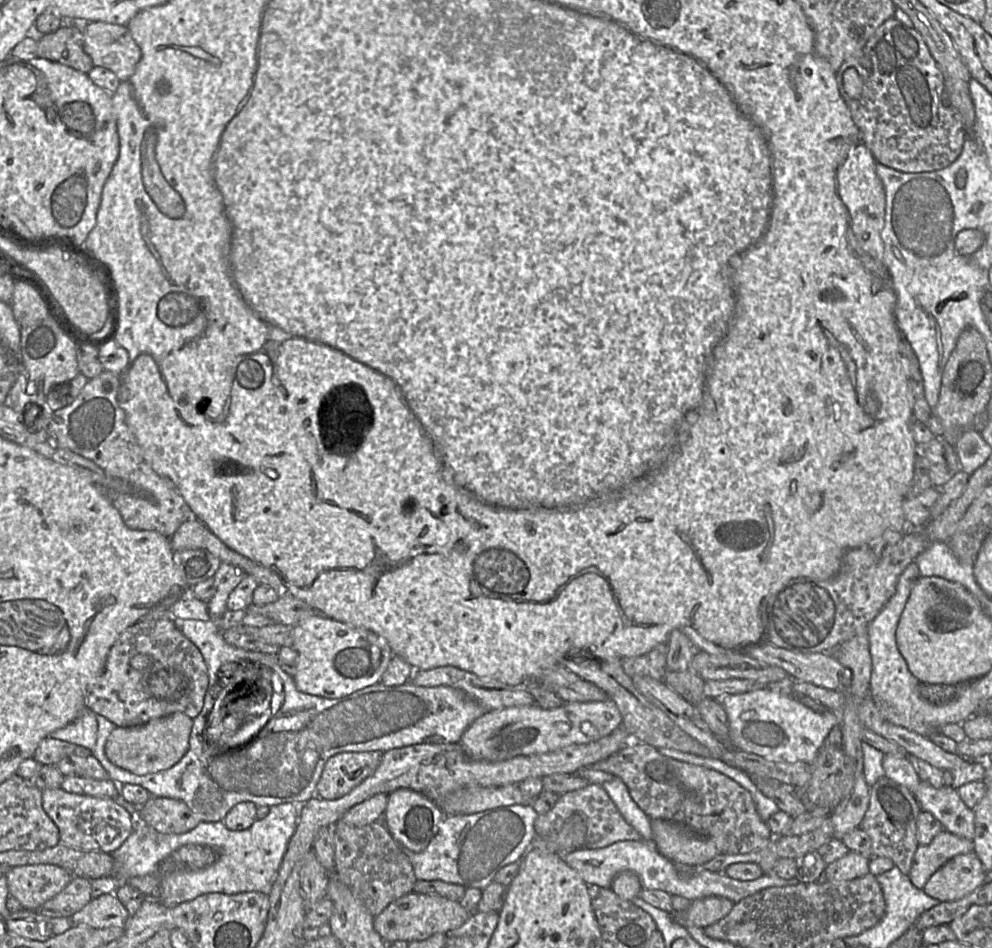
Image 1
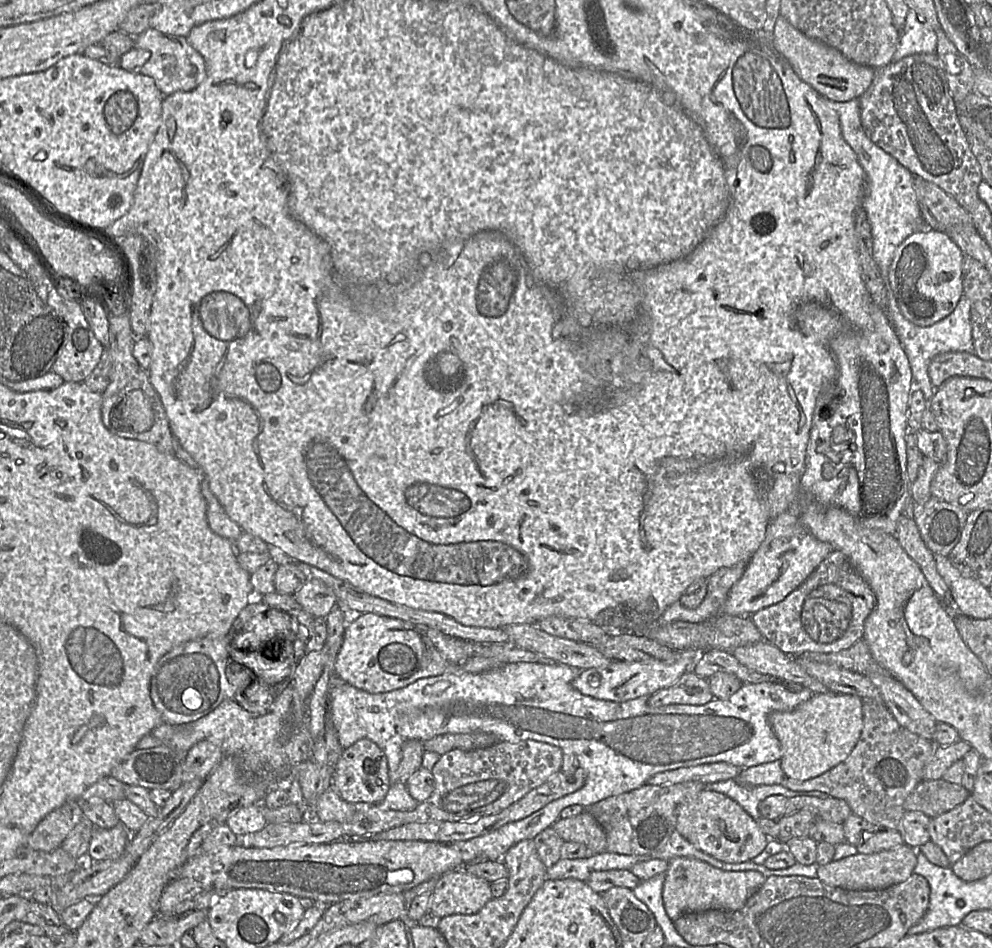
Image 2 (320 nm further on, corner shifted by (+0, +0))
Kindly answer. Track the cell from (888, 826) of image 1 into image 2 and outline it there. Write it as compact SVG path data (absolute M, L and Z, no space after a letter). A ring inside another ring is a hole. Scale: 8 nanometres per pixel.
M871 699L862 701L863 728L850 755L820 776L806 781L784 777L781 785L791 791L818 791L841 799L847 803L852 814L863 818L869 824L898 830L905 812L903 804L923 781L924 768L936 745L899 725L884 704Z

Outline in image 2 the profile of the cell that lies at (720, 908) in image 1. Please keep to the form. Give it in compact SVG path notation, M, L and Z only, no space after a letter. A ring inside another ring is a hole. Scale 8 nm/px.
M676 857L670 861L663 886L663 903L674 922L683 914L706 910L736 911L743 908L764 884L766 877L757 871L729 872L691 857Z

